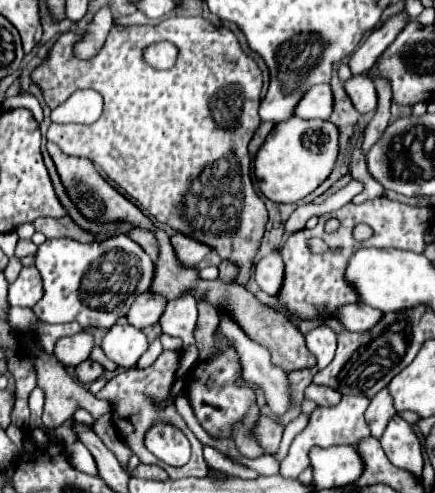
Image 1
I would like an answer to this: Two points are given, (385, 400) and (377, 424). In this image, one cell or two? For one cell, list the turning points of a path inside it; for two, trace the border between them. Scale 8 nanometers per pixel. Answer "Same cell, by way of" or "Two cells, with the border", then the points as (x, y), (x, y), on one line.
Same cell, by way of (378, 424)

